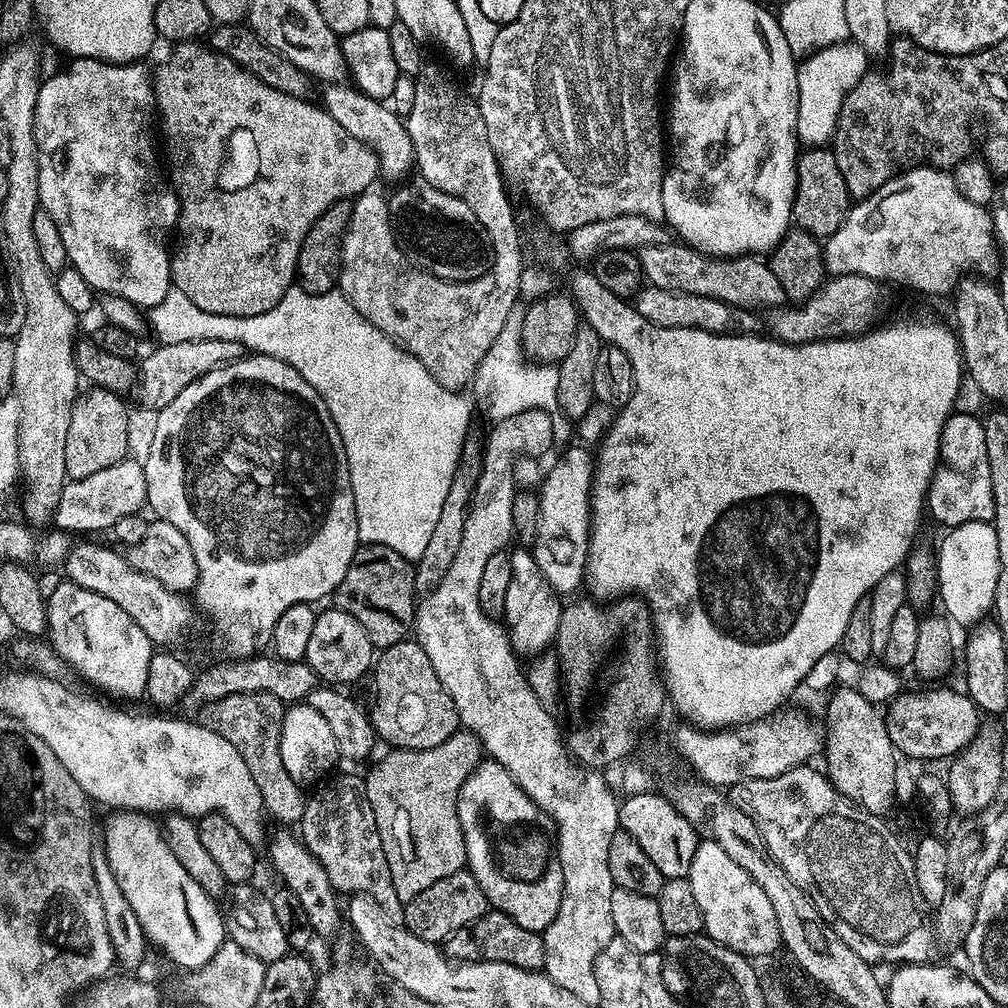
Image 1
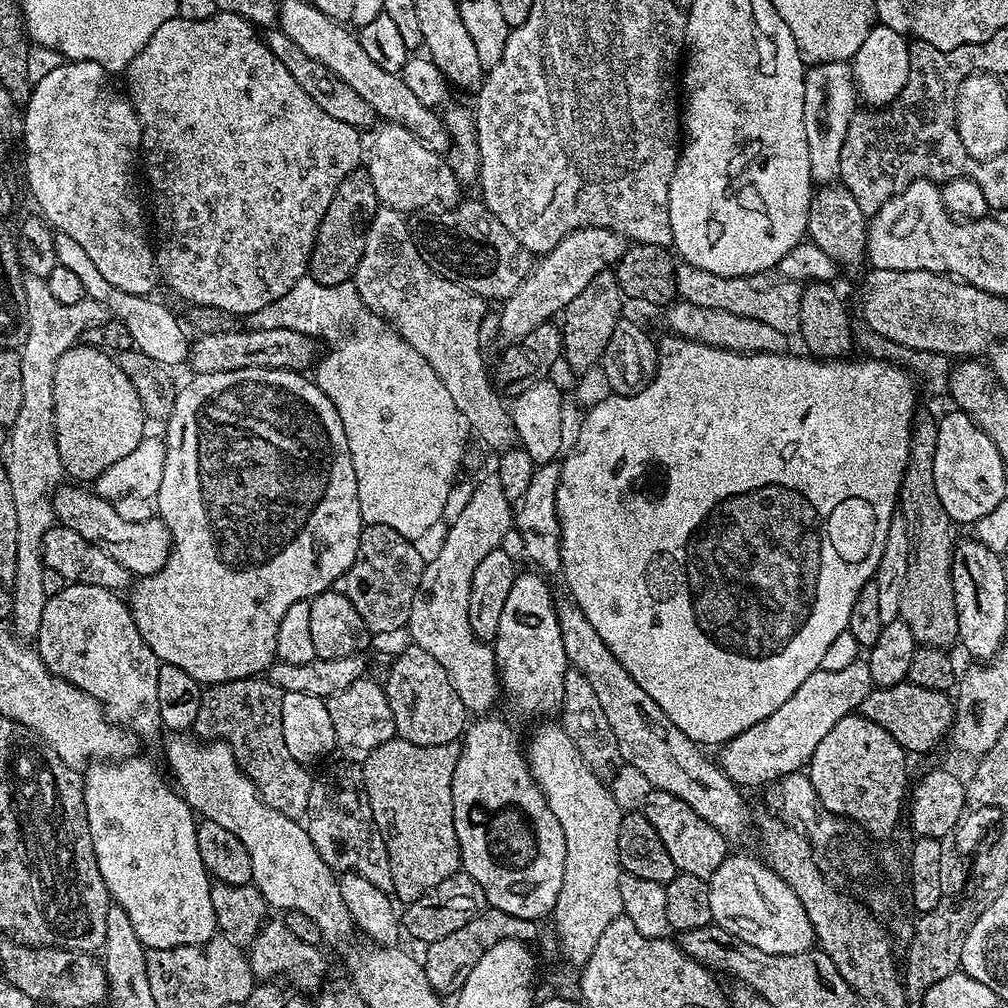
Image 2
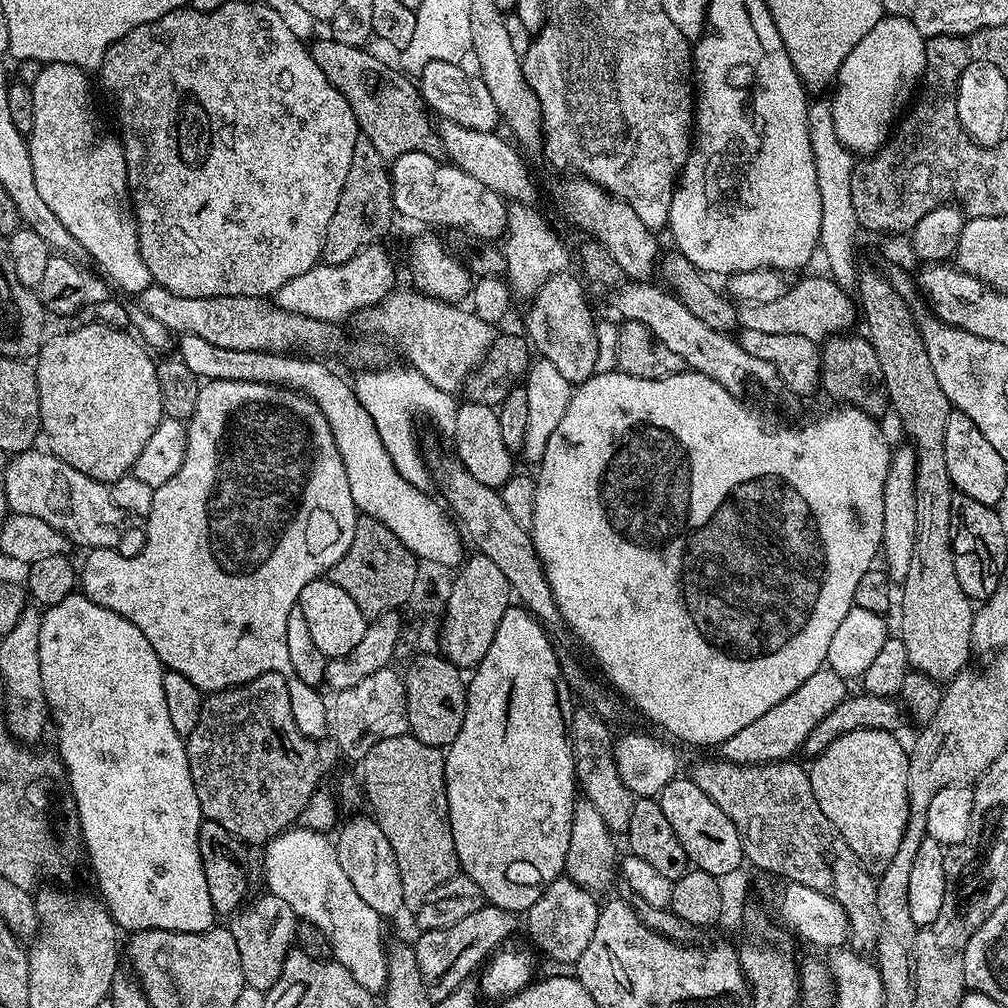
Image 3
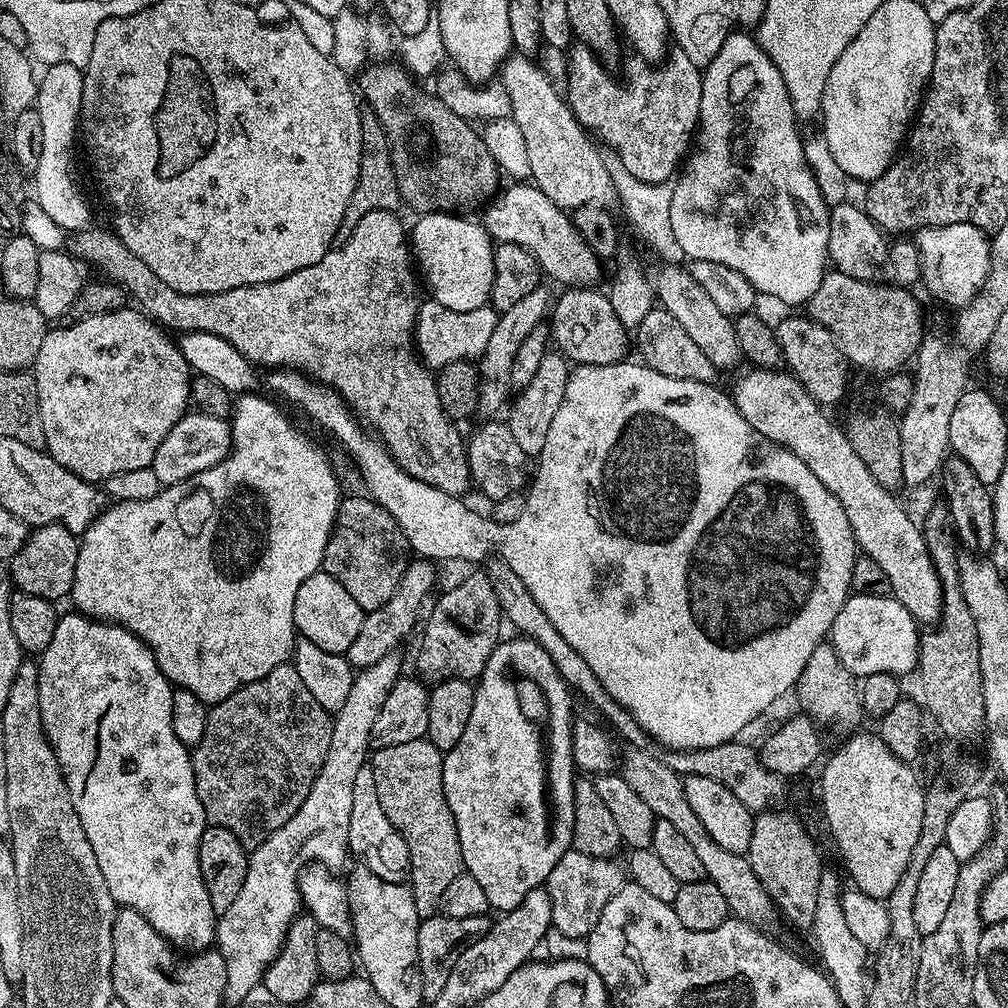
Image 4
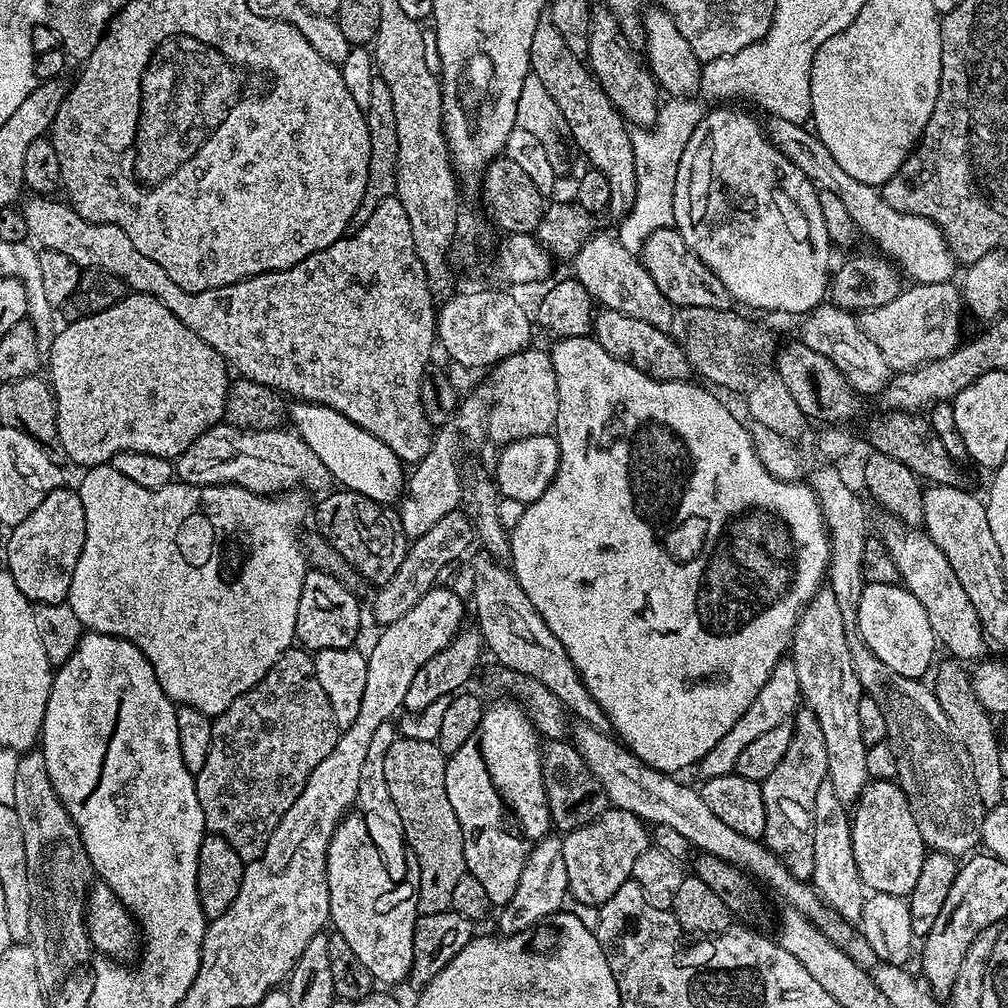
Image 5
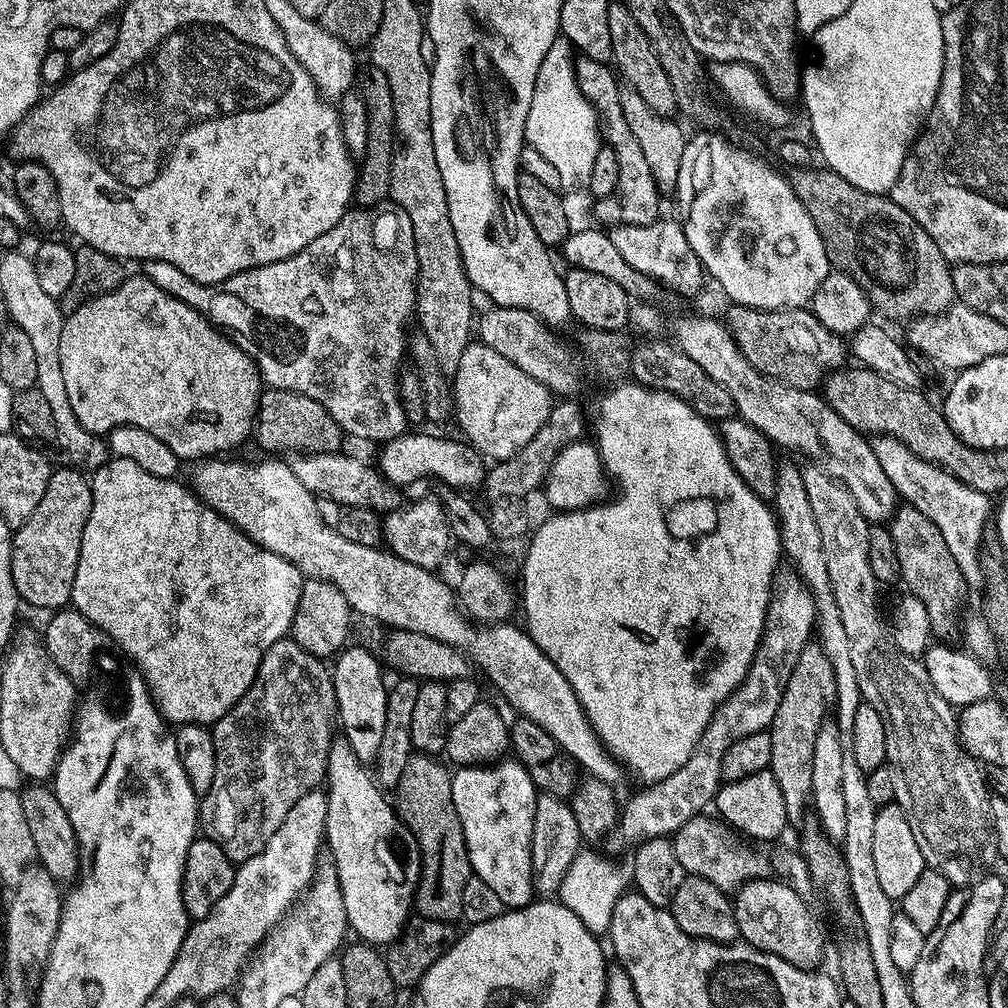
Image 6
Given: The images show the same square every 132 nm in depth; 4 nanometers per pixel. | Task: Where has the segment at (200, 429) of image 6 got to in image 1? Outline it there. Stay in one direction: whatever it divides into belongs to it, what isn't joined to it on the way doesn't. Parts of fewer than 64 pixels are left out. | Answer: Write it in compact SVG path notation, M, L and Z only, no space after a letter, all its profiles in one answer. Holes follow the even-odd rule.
M93 387L77 399L70 414L70 430L66 430L66 476L81 480L97 470L106 470L114 462L122 462L128 455L128 408L115 392Z

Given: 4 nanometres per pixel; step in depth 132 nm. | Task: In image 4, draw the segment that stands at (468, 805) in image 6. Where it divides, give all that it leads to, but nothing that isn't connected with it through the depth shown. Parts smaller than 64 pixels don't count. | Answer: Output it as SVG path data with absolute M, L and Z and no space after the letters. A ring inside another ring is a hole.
M527 638L515 639L501 639L488 660L496 660L496 664L500 664L500 676L504 676L504 680L512 684L512 692L516 692L516 708L520 708L520 716L524 716L524 720L532 724L532 732L536 732L536 740L540 740L540 772L544 772L544 840L548 840L548 856L552 856L552 865L558 866L561 858L572 848L574 830L574 785L578 779L572 762L574 696L568 683L558 674L554 662L550 662L550 654L546 654L546 650L538 646L538 642Z

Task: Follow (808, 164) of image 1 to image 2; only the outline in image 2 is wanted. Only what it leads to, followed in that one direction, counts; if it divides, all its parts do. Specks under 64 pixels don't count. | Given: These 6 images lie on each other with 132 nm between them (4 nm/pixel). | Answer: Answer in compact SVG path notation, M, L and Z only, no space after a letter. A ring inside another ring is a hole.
M839 182L817 187L812 193L810 210L808 211L807 239L822 250L841 269L849 268L856 272L865 267L868 255L868 221L863 210L854 202L854 194L846 190Z

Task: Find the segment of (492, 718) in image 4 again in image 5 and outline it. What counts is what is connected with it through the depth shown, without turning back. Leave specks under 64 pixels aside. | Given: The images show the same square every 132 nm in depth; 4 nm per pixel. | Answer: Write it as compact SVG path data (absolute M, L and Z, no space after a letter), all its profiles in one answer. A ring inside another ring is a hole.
M472 744L458 746L458 750L448 756L446 794L462 826L467 875L482 882L493 906L503 906L514 898L514 890L518 890L518 878L522 878L524 863L520 860L520 844L516 844L512 836L496 832L496 824L500 824L500 804L496 804L496 792L492 792L488 772L484 772L484 764L480 764L480 756L476 756ZM480 828L484 828L484 832L480 832Z

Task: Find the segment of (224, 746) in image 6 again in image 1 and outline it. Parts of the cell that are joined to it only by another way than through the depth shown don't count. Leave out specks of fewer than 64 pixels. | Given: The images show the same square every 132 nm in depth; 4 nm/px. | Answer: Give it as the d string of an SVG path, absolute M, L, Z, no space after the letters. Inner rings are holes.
M255 692L254 694L230 694L218 698L214 702L199 709L199 723L205 724L214 734L222 734L238 754L242 754L242 762L250 769L254 782L258 782L258 790L264 799L264 807L281 820L281 825L299 825L306 810L307 799L305 789L290 778L285 763L282 762L282 726L286 705L283 700L274 698L274 694Z

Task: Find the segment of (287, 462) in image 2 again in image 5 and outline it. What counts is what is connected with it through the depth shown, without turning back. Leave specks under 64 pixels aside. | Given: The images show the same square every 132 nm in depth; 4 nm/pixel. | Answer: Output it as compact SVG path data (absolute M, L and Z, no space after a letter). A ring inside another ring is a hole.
M111 462L99 464L83 473L78 491L82 498L82 506L86 510L86 542L82 546L82 554L78 558L78 566L74 566L74 582L70 582L67 604L78 614L81 625L85 629L102 634L110 634L138 646L142 654L154 666L154 674L158 686L168 695L173 704L194 710L202 710L202 714L217 717L246 690L254 687L263 676L278 662L280 655L287 648L293 647L296 640L296 619L298 618L298 598L302 598L302 582L310 571L302 540L296 537L296 519L309 515L309 497L303 491L296 490L291 494L273 498L268 494L251 492L236 484L182 484L173 482L161 488L138 486L138 482L130 482L126 474L118 474Z

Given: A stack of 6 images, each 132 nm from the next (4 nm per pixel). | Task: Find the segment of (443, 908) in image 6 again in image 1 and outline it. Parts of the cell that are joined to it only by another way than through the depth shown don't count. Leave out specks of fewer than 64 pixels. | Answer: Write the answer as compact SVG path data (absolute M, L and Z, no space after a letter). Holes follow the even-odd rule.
M457 730L446 738L446 742L441 742L439 746L430 746L430 750L410 750L409 748L392 748L388 753L373 766L372 770L366 774L365 788L369 796L370 806L373 807L374 818L377 820L378 834L382 838L382 849L385 851L386 859L390 864L390 873L394 882L394 889L398 892L401 900L407 902L422 894L422 890L430 890L434 882L442 882L442 878L450 878L450 874L461 871L467 865L468 855L466 854L466 838L462 834L462 822L458 816L458 794L466 782L466 778L476 769L482 759L482 749L480 739L467 730Z

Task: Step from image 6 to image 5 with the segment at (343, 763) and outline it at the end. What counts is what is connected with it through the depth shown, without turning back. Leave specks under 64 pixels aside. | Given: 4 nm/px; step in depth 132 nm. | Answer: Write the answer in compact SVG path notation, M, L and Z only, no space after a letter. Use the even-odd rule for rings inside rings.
M349 814L334 830L326 858L330 910L328 919L335 935L346 938L350 950L370 970L373 981L404 984L414 962L414 926L416 925L416 885L390 878L358 814Z

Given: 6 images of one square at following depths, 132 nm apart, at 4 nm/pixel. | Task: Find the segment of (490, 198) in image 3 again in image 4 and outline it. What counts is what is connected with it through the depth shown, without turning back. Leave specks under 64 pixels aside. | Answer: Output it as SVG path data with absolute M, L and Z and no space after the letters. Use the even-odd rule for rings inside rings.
M512 182L487 205L482 225L493 241L517 244L532 253L545 277L553 276L560 286L587 288L599 285L602 261L572 224L572 217L558 207L532 182Z

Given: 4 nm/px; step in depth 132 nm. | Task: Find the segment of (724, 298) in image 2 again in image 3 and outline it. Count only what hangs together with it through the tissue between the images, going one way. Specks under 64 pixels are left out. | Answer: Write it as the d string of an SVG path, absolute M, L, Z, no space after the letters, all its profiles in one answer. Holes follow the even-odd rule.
M827 275L808 276L793 283L775 302L745 304L739 309L741 329L760 330L767 334L798 334L803 338L823 342L833 334L844 334L852 323L857 323L858 308L845 289L838 287ZM853 304L853 305L852 305Z

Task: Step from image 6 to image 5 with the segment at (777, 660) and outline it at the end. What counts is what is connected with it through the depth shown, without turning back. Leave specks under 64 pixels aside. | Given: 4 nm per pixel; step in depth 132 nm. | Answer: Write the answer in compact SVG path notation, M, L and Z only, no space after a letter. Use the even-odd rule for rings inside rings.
M791 658L780 660L774 666L770 678L766 678L766 686L762 686L762 690L758 690L758 698L754 698L754 702L750 702L750 710L746 710L746 714L742 714L742 718L738 718L738 722L734 722L734 726L730 726L730 730L726 730L726 735L718 741L718 746L714 746L714 750L710 750L701 758L698 765L701 777L709 780L719 776L733 775L742 750L750 742L754 742L754 738L766 734L773 726L778 726L778 722L792 720L796 709L801 707L801 704L798 675L794 662ZM612 806L594 822L573 832L563 833L562 839L562 858L566 858L566 878L571 899L576 899L580 904L599 906L606 903L618 886L632 879L638 854L650 846L650 828L634 813Z

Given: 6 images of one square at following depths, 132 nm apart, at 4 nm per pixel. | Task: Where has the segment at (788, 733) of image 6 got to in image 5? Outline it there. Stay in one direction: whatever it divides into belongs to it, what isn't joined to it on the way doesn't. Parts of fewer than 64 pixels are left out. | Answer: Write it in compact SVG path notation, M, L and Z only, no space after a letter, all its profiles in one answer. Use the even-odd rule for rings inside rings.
M801 706L794 713L790 746L778 762L776 769L760 784L762 802L766 806L766 830L762 841L786 866L786 870L795 879L811 881L814 874L814 800L818 798L818 786L822 786L828 777L828 759L826 758L826 738L822 734L822 726L818 726L818 718L811 709Z

